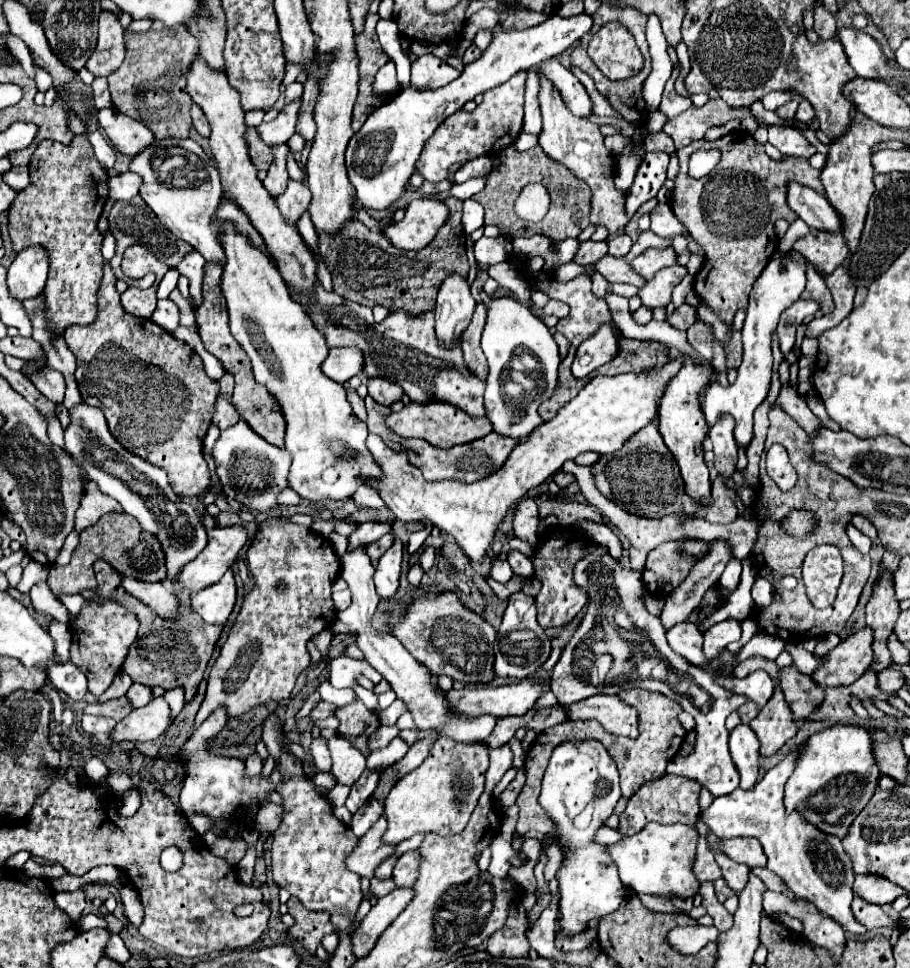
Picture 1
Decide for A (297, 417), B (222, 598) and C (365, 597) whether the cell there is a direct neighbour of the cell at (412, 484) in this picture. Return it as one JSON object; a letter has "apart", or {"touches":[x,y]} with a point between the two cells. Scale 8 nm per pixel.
{"A":{"touches":[374,459]},"B":"apart","C":"apart"}

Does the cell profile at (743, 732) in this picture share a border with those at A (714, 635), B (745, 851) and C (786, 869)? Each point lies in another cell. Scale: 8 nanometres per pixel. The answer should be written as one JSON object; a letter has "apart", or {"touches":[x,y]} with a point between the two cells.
{"A":"apart","B":"apart","C":{"touches":[747,788]}}

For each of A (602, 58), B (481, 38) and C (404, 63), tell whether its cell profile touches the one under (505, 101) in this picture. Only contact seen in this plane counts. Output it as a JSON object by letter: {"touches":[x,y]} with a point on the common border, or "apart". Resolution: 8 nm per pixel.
{"A":"apart","B":"apart","C":{"touches":[431,136]}}

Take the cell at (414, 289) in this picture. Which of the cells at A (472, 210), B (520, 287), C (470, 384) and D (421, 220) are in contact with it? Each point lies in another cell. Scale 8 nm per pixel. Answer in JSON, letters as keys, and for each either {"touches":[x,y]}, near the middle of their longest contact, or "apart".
{"A":{"touches":[461,219]},"B":"apart","C":{"touches":[351,300]},"D":{"touches":[428,242]}}

